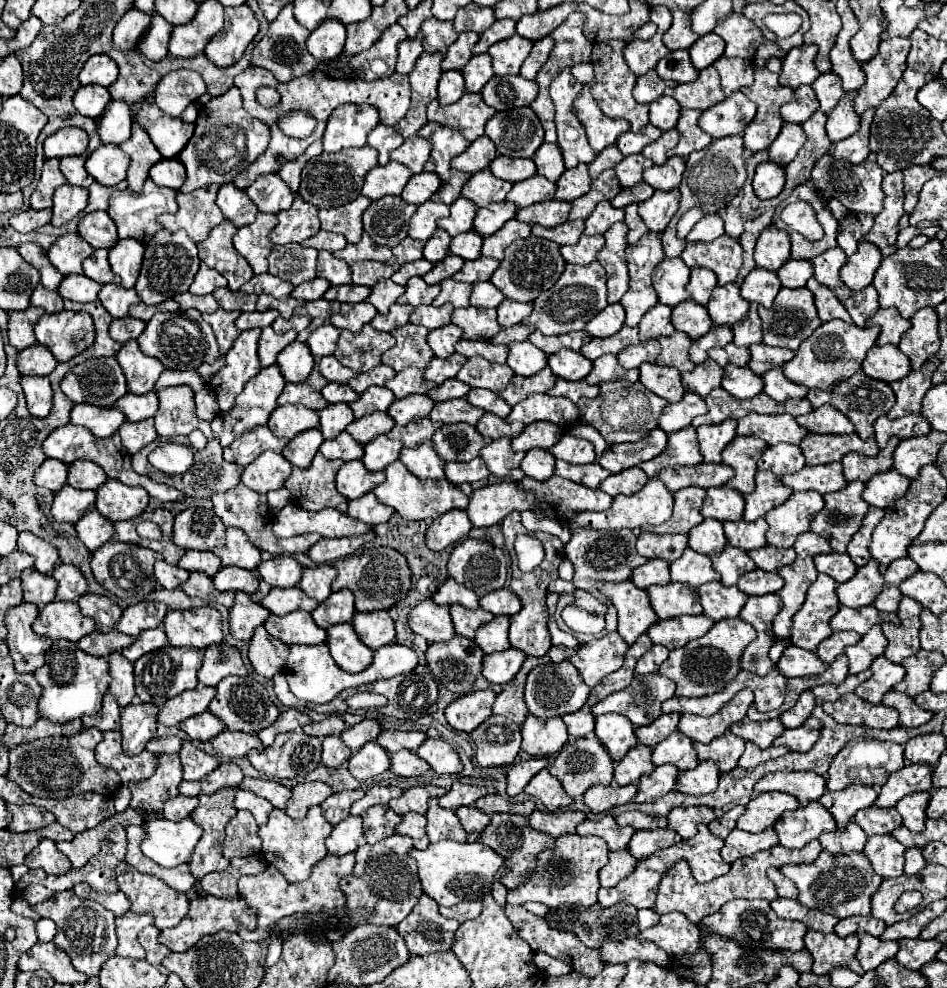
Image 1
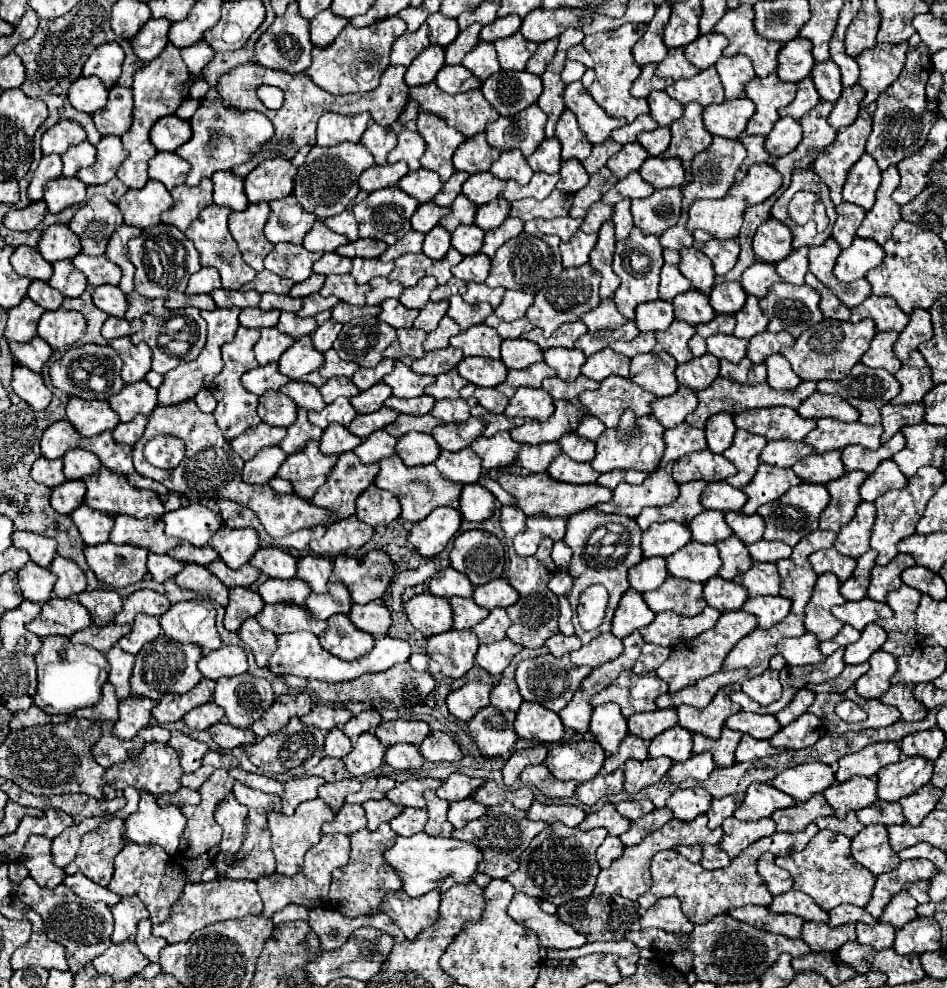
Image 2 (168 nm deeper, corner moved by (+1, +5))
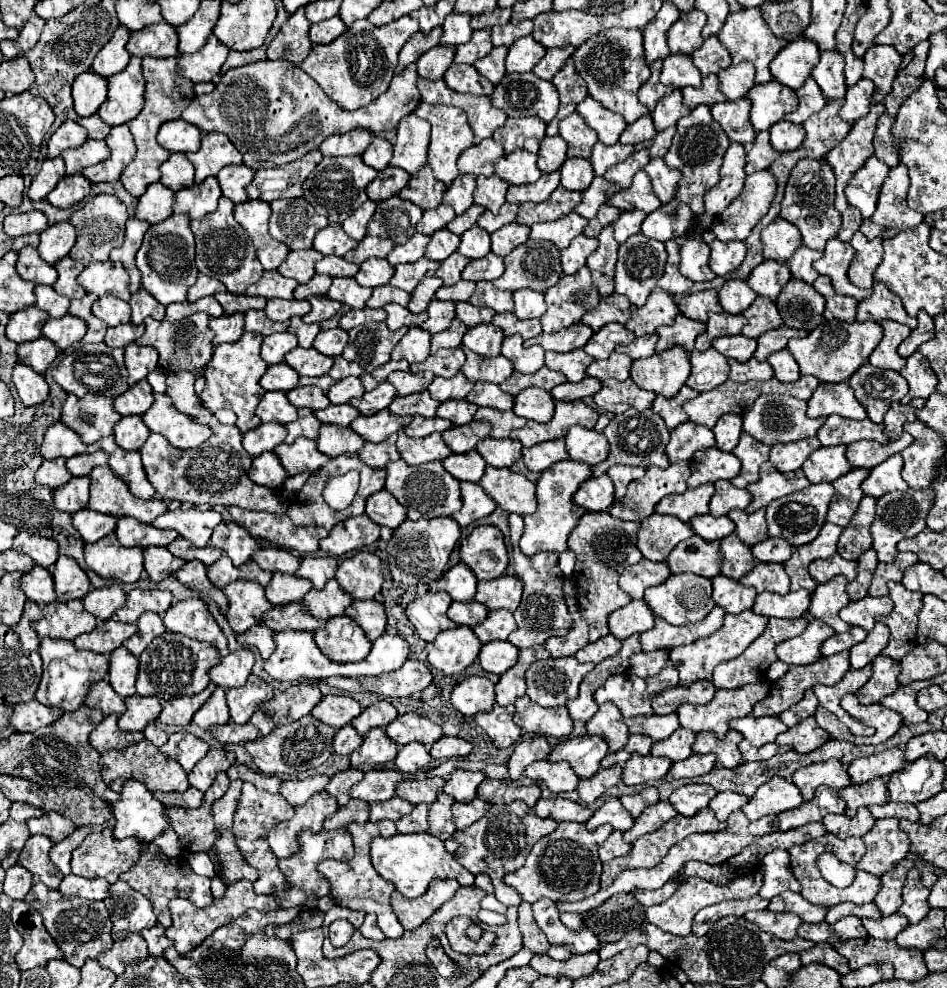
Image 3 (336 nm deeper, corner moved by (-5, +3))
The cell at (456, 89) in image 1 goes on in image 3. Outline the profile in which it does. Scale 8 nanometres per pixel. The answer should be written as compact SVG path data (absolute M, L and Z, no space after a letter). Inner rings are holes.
M451 63L445 71L445 83L457 93L471 93L471 95L491 95L495 85L487 79L483 79L473 65L463 63Z

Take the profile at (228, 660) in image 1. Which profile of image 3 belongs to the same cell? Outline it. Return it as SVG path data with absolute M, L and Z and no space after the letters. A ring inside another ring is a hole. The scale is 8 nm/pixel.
M239 649L235 653L225 655L221 663L211 667L209 677L219 687L241 687L251 675L251 667L253 667L253 653L249 649Z

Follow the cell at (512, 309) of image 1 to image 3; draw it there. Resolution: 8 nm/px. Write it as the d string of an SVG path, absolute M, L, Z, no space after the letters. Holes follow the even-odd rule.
M519 289L513 293L515 299L515 315L519 319L533 319L533 317L541 317L545 311L545 301L543 301L543 293L531 291L531 289Z

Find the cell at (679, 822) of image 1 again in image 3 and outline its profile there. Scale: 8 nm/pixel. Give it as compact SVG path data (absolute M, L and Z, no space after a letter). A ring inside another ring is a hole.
M685 785L679 787L671 797L669 803L677 809L677 813L681 813L683 817L693 817L697 815L703 807L709 805L709 801L715 797L717 793L713 791L713 787L707 785Z

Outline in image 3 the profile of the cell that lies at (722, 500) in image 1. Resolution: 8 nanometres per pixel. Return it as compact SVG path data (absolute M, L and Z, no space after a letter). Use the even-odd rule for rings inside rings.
M717 481L715 495L711 497L711 515L727 515L731 509L745 509L751 503L747 489L737 489L731 481Z

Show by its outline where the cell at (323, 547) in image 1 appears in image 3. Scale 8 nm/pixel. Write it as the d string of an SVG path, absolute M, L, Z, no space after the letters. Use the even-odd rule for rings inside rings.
M367 515L345 519L343 523L337 523L329 535L319 543L321 549L329 555L345 555L349 551L367 547L379 539L379 525L371 523Z

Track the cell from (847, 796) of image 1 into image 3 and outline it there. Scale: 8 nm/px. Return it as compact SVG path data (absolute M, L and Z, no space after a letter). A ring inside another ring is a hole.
M881 777L861 783L861 785L851 783L849 787L843 787L839 791L839 797L845 799L845 803L847 803L845 813L849 817L853 817L859 807L887 803L887 785L885 785L885 779L881 779Z

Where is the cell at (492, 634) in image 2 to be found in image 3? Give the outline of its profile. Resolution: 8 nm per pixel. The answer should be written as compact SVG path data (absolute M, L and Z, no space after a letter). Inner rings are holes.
M491 611L481 625L473 627L473 631L481 639L481 643L489 643L489 641L497 641L497 639L505 641L509 637L509 633L515 631L515 627L517 627L517 623L515 623L511 611Z

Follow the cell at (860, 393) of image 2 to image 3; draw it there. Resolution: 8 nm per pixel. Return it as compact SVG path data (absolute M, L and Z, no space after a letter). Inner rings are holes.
M865 363L855 371L849 379L849 387L873 423L883 423L889 405L901 401L909 391L907 381L897 371L877 369L871 363Z

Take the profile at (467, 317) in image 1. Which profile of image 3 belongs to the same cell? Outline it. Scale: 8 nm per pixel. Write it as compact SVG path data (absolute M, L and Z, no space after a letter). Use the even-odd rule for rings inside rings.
M457 303L457 319L463 321L467 327L475 327L479 323L491 323L495 311L489 307L475 307L471 303Z

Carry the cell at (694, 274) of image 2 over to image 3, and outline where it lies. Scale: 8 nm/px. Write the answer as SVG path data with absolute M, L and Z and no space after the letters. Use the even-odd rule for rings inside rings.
M703 239L681 245L679 271L691 281L713 281L717 277L709 267L709 245Z

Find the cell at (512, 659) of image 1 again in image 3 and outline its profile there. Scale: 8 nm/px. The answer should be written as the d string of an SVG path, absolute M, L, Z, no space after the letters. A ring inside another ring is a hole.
M491 641L481 647L479 663L487 673L503 675L517 663L519 649L509 641Z

